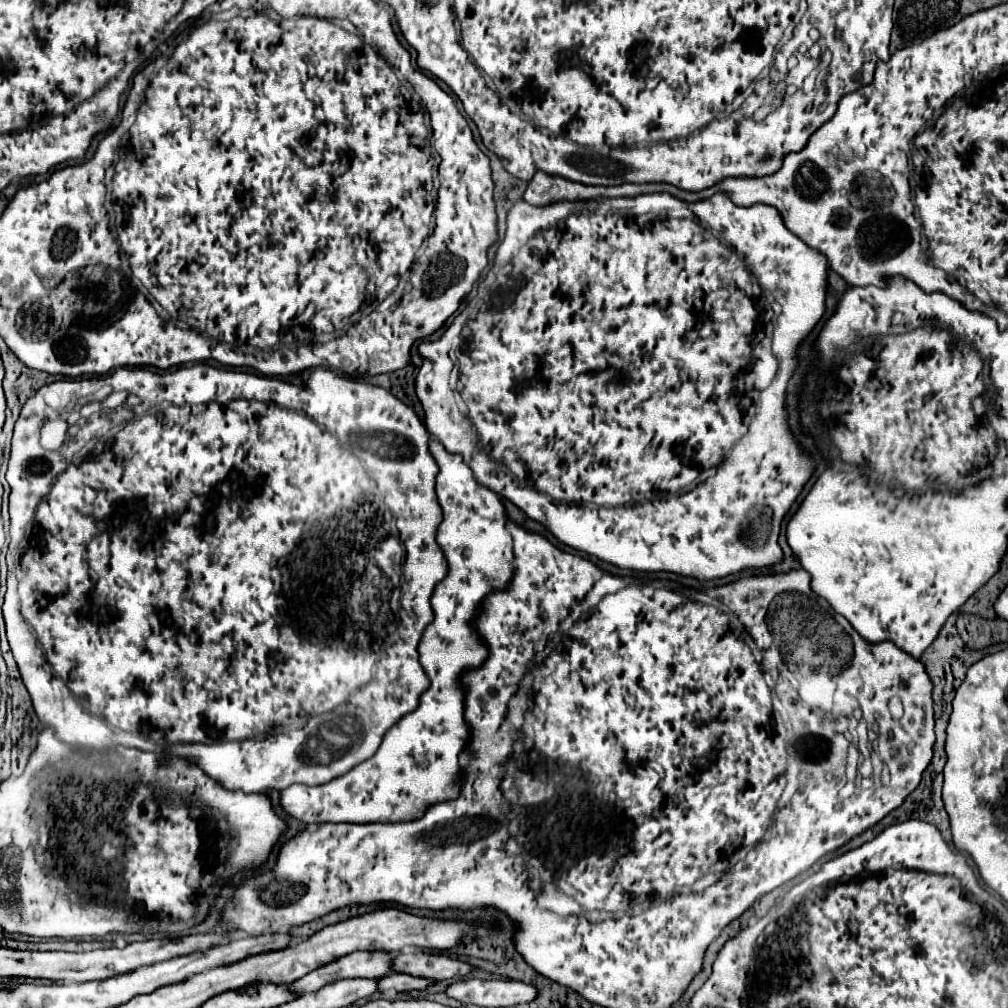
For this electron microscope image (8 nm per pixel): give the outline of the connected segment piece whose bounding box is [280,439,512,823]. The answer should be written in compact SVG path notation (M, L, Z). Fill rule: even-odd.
M430 441L430 453L436 459L440 473L436 477L436 495L444 513L444 521L438 527L438 545L444 551L448 561L448 575L436 585L436 593L432 595L432 611L434 621L424 629L420 639L420 665L424 667L430 689L420 697L420 705L416 711L402 717L386 735L378 751L350 769L346 775L332 779L326 785L308 787L308 785L292 785L280 793L282 809L302 821L302 823L372 823L372 821L410 821L422 815L422 811L430 803L438 803L442 799L454 799L458 795L458 753L468 743L468 727L464 723L464 693L458 687L458 675L462 667L478 667L486 659L486 647L480 643L478 635L474 635L470 621L476 615L478 605L492 589L504 589L512 575L512 537L506 531L506 511L500 503L498 495L490 489L482 487L470 467L462 461L460 455L448 453L440 441Z

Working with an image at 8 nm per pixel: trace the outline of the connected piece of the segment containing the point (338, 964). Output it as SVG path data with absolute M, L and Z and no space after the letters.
M356 951L352 955L344 955L326 967L318 967L302 979L290 983L290 991L296 995L306 995L310 991L322 989L326 983L336 983L338 979L378 979L390 973L392 957L386 951Z

